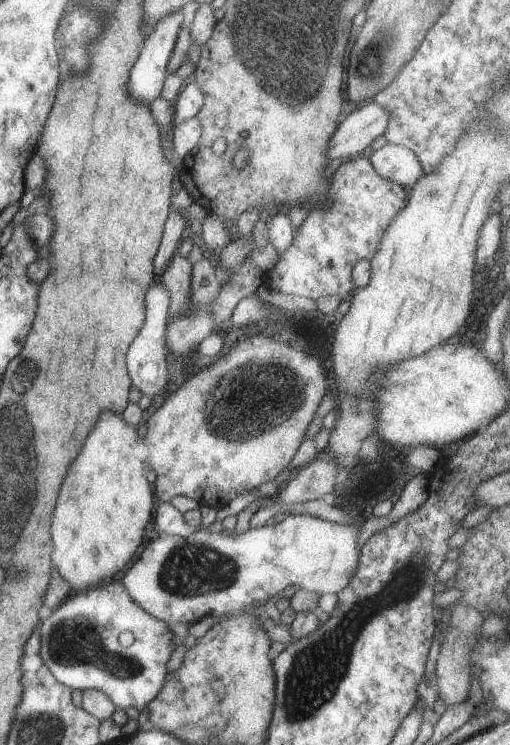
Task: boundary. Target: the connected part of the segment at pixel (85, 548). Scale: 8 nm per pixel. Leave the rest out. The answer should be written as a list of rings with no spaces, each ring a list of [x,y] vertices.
[[[104,412],[87,436],[80,454],[70,464],[60,488],[58,500],[51,516],[51,536],[54,548],[51,561],[73,593],[88,592],[92,588],[116,580],[118,574],[130,566],[136,558],[140,544],[144,542],[144,529],[152,521],[154,494],[150,482],[142,470],[142,461],[134,455],[137,428],[130,427],[118,415]]]

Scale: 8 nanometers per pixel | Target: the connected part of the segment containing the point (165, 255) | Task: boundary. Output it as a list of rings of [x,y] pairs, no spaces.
[[[171,210],[170,214],[168,214],[160,240],[160,246],[153,260],[154,276],[157,279],[164,274],[164,270],[170,264],[170,260],[178,254],[177,248],[182,240],[182,234],[184,234],[184,228],[186,228],[188,222],[189,220],[183,212]]]

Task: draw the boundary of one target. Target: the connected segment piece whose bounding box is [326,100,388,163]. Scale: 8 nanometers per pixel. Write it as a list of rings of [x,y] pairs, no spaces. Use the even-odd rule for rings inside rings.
[[[373,100],[361,104],[338,124],[328,142],[328,161],[337,163],[361,153],[388,128],[388,111]]]

